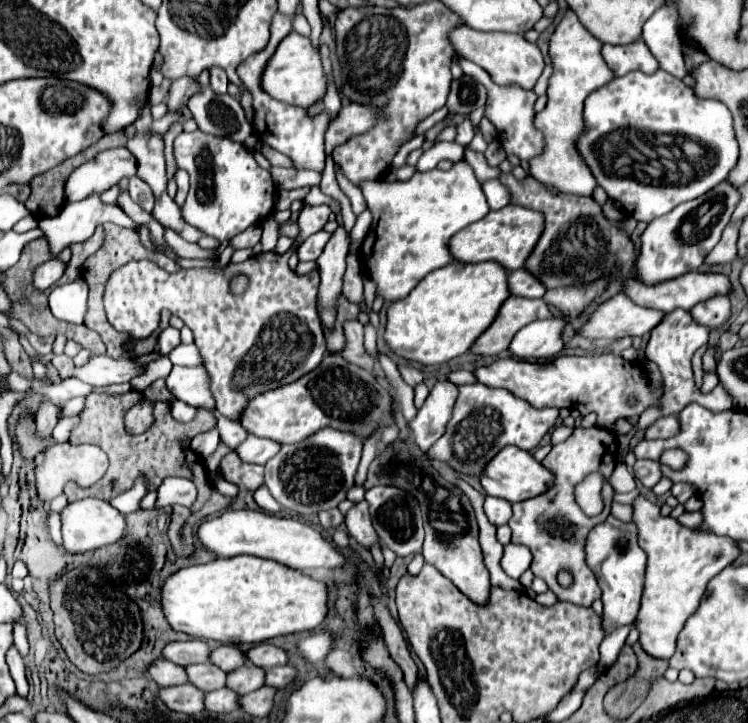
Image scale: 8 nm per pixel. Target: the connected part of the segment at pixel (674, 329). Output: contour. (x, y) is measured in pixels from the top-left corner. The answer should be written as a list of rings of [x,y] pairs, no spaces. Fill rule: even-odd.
[[[676,308],[676,310],[668,312],[668,314],[664,314],[664,318],[658,324],[658,328],[654,328],[654,332],[650,332],[650,340],[648,340],[648,348],[646,348],[646,358],[658,366],[658,370],[660,370],[660,374],[664,378],[664,384],[666,384],[664,396],[662,396],[662,404],[660,404],[660,414],[654,412],[654,410],[646,410],[639,417],[637,424],[633,426],[629,434],[617,437],[619,452],[622,452],[629,446],[632,437],[637,431],[647,428],[648,424],[652,424],[658,416],[662,416],[662,414],[678,414],[690,402],[696,402],[714,413],[726,411],[726,408],[732,408],[732,398],[724,391],[725,389],[721,383],[711,392],[704,394],[700,392],[700,388],[694,382],[694,372],[692,372],[690,360],[692,360],[692,354],[702,344],[708,342],[708,334],[710,334],[710,328],[698,324],[692,318],[692,314],[688,310],[682,310],[682,308]]]

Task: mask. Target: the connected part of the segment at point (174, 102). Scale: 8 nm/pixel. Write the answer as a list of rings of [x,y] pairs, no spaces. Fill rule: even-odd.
[[[182,76],[178,80],[174,80],[170,84],[170,90],[168,90],[168,98],[166,98],[166,106],[168,106],[168,112],[184,112],[188,100],[200,92],[200,86],[196,82],[196,78],[190,78],[190,76]]]

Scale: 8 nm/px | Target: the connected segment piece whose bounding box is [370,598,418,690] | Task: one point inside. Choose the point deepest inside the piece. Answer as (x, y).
(395, 641)

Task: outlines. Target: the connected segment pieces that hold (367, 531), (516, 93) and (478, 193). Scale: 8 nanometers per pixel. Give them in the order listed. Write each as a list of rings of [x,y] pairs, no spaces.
[[[360,502],[356,504],[348,514],[346,514],[346,530],[348,534],[364,548],[372,548],[374,544],[378,544],[378,536],[370,524],[370,514],[368,514],[368,504]]]
[[[456,58],[456,62],[460,60],[460,68],[462,72],[466,72],[468,76],[472,76],[474,80],[482,82],[488,88],[488,102],[486,102],[486,118],[496,126],[498,136],[500,136],[500,144],[504,146],[506,154],[514,154],[520,160],[530,160],[532,156],[538,156],[538,152],[542,152],[542,134],[532,126],[532,118],[534,118],[534,102],[536,102],[536,94],[532,90],[524,90],[524,88],[502,88],[496,86],[490,80],[490,74],[482,68],[478,68],[474,62],[468,62],[464,58]]]
[[[464,160],[450,170],[416,172],[404,182],[362,182],[360,190],[374,216],[370,228],[374,232],[368,232],[362,244],[362,262],[378,284],[378,294],[388,302],[404,298],[426,274],[452,262],[446,254],[446,240],[490,212],[480,182]]]

